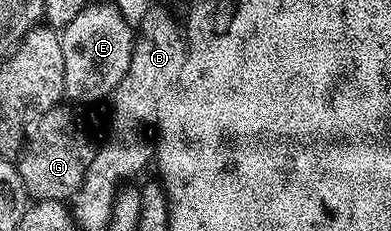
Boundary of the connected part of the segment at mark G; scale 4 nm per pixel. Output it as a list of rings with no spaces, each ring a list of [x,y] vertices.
[[[68,104],[56,105],[33,122],[24,150],[16,162],[25,184],[25,192],[38,201],[64,201],[76,198],[95,152],[95,141],[77,122]]]

